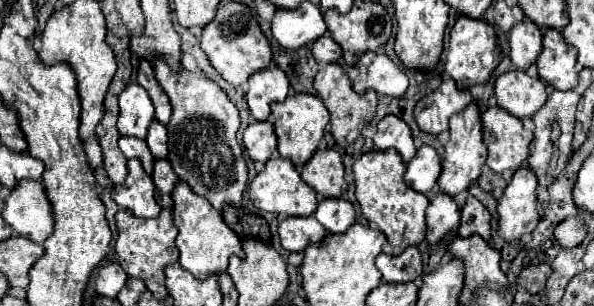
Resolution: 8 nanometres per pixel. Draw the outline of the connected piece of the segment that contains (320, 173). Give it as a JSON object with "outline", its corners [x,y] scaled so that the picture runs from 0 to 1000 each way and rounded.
{"outline":[[[532,490],[508,549],[508,588],[545,647],[572,647],[586,601],[579,588],[576,510],[566,490]]]}

